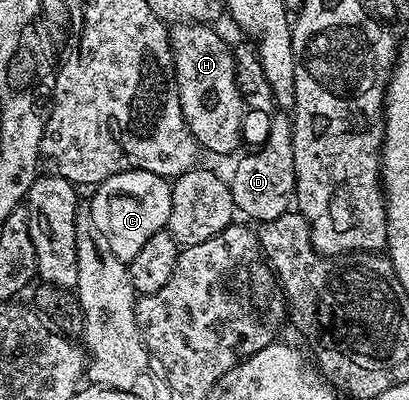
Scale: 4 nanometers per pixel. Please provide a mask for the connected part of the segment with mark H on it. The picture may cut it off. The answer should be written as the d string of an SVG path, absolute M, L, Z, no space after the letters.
M175 22L169 27L174 75L180 92L180 108L190 135L203 151L230 154L243 145L242 118L248 109L234 79L234 51L205 22Z

